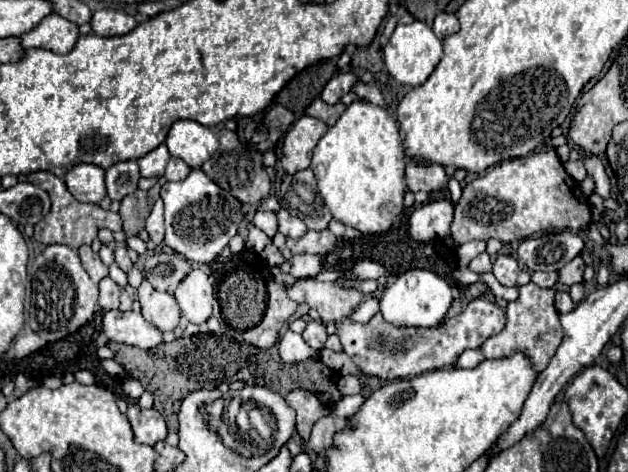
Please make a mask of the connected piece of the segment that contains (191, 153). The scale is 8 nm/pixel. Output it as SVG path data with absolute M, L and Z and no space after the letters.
M189 119L175 121L165 143L173 157L183 159L193 169L201 167L219 147L219 141L209 127Z

